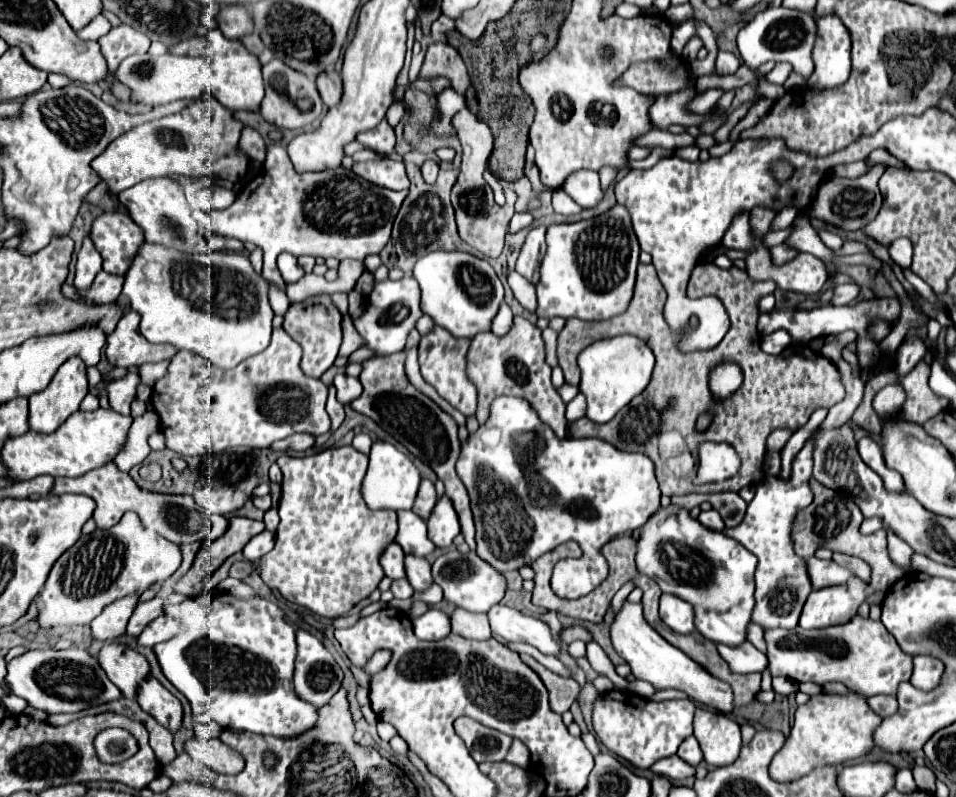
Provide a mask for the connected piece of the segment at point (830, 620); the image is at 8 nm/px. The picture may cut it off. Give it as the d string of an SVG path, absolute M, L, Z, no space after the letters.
M857 578L843 586L813 590L803 606L799 626L827 628L833 624L845 624L845 620L857 614L857 604L865 600L865 588L867 584Z

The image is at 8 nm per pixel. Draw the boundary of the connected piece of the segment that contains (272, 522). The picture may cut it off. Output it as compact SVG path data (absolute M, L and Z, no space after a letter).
M271 508L265 512L263 521L265 523L265 529L274 533L280 522L277 508Z

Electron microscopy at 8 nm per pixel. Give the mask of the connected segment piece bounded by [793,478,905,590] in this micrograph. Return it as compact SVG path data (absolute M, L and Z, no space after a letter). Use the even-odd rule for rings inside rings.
M815 478L809 480L811 490L815 494L813 502L809 504L809 508L805 508L801 512L801 516L797 518L797 528L793 528L793 544L797 548L799 556L813 556L817 548L829 548L833 552L843 552L849 556L857 556L863 558L873 574L871 574L871 588L873 590L887 590L891 588L899 578L905 574L905 570L901 566L897 566L887 552L887 534L871 534L871 536L863 536L859 532L859 526L863 522L863 514L857 508L857 504L849 498L839 498L837 492L833 492L831 488L825 488L823 484L819 484Z

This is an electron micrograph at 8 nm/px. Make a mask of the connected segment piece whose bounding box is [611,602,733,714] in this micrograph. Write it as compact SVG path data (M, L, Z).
M629 602L623 604L621 612L615 616L615 622L611 626L611 640L613 640L617 654L631 666L631 672L635 674L637 680L645 680L653 684L657 690L665 690L665 688L683 690L691 696L693 702L717 708L725 714L733 710L733 692L729 684L717 680L703 666L691 660L685 652L665 642L643 618L641 604L629 604Z

